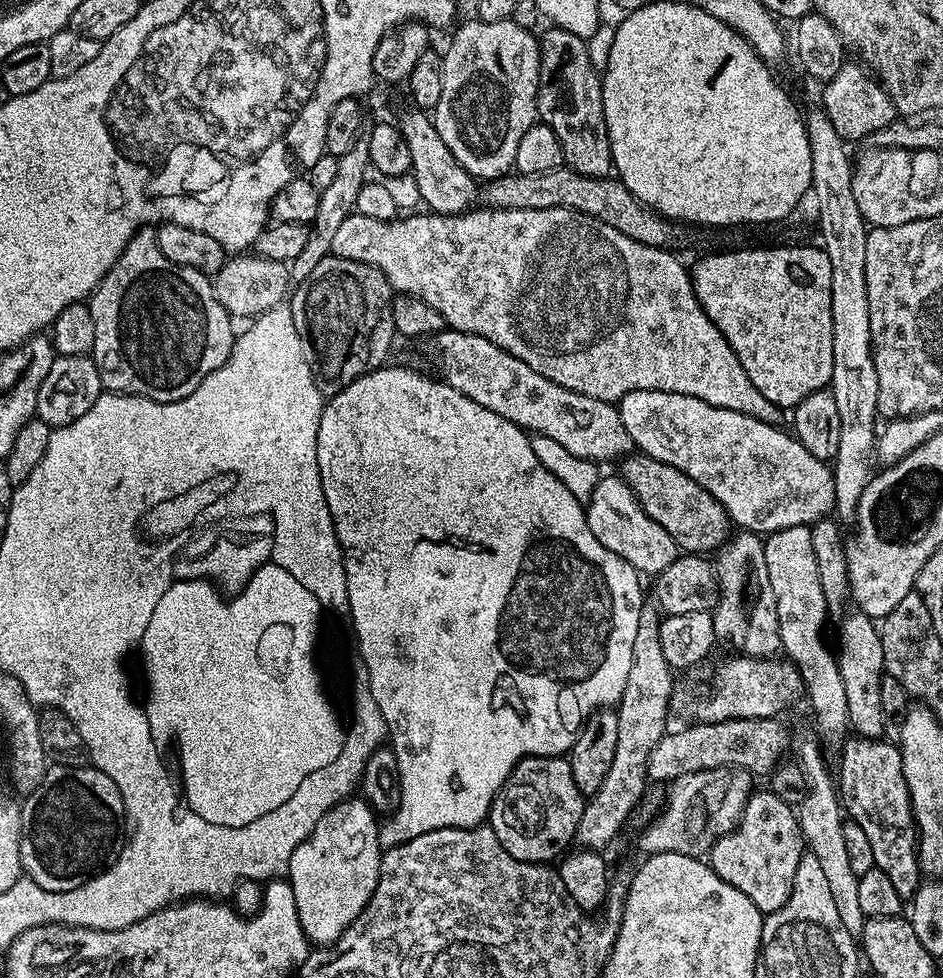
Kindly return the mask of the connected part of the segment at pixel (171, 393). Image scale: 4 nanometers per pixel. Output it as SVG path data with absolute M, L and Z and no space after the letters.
M152 226L138 229L130 238L130 242L126 242L126 246L114 262L114 266L110 266L110 270L104 275L102 282L92 292L90 299L87 301L87 306L94 318L94 346L90 355L100 375L100 383L107 391L118 392L121 396L145 396L163 404L186 398L186 394L194 391L202 382L202 378L214 374L214 370L218 370L218 366L226 363L232 353L232 346L236 342L236 337L230 332L231 318L227 310L218 302L218 298L212 289L211 279L202 275L198 270L178 266L174 262L170 262L170 258L166 258L166 254L162 254L162 250L158 250L156 228Z

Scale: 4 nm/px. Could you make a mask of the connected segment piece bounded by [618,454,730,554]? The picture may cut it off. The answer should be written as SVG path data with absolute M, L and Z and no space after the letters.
M643 454L623 457L618 467L620 479L626 482L626 486L630 486L634 498L638 498L646 514L650 514L650 518L654 518L654 522L658 522L658 526L662 526L662 530L666 530L666 534L674 538L677 549L688 554L710 554L729 539L728 511L682 470Z

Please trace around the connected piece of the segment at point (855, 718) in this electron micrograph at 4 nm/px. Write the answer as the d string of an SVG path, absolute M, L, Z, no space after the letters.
M859 610L852 613L840 624L840 652L836 656L836 665L842 674L842 687L846 690L848 707L848 727L855 735L879 740L885 735L882 710L882 686L880 680L886 675L882 658L880 629L873 617Z

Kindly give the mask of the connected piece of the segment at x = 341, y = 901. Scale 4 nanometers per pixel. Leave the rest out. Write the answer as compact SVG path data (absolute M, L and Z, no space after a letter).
M362 798L336 804L295 848L286 876L294 890L299 922L311 943L318 946L335 943L360 916L377 888L382 856L376 814Z

